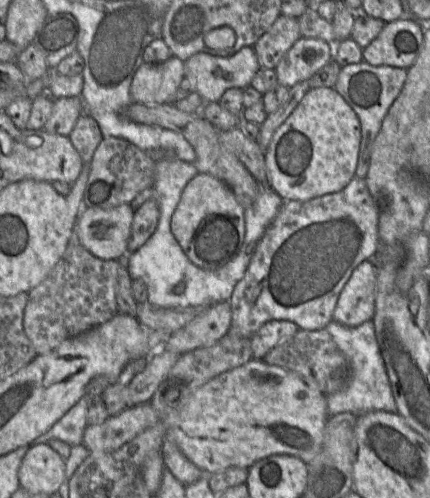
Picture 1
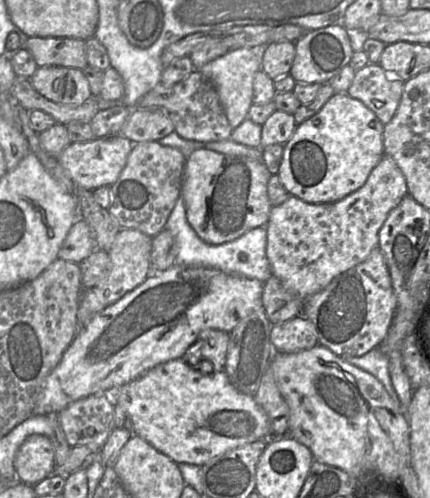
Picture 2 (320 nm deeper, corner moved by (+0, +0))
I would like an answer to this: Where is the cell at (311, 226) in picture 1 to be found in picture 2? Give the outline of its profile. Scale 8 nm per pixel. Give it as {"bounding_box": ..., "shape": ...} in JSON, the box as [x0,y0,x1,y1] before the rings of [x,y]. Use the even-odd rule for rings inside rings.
{"bounding_box":[266,155,408,302],"shape":[[[384,155],[371,171],[365,184],[345,198],[334,203],[308,203],[290,196],[284,203],[271,209],[267,223],[266,254],[272,276],[277,277],[284,288],[304,302],[323,290],[338,275],[362,263],[378,246],[379,231],[391,210],[408,194],[407,182],[396,162]]]}

